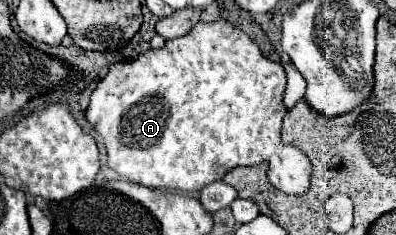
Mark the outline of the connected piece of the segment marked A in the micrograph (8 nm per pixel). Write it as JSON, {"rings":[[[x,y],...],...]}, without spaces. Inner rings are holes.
{"rings":[[[217,20],[211,24],[195,24],[193,30],[189,30],[185,36],[181,38],[173,38],[167,40],[163,48],[159,50],[147,50],[143,54],[139,54],[135,60],[131,60],[129,64],[111,64],[107,74],[99,80],[97,88],[91,94],[91,102],[85,110],[87,114],[87,122],[91,126],[97,128],[97,132],[101,134],[105,146],[107,146],[107,154],[109,154],[109,168],[113,168],[119,176],[129,178],[131,182],[137,182],[141,186],[149,186],[149,188],[171,188],[171,190],[181,190],[181,192],[199,192],[201,188],[205,188],[207,184],[215,182],[215,180],[223,180],[223,176],[235,168],[235,166],[255,166],[259,162],[269,162],[269,171],[267,173],[269,182],[275,186],[277,190],[286,194],[305,194],[309,190],[311,184],[311,160],[295,146],[287,146],[281,142],[281,122],[283,116],[287,114],[287,110],[283,108],[283,92],[285,92],[285,70],[279,62],[273,62],[269,58],[265,58],[259,50],[259,46],[239,28],[235,28],[231,22],[227,20]]]}

